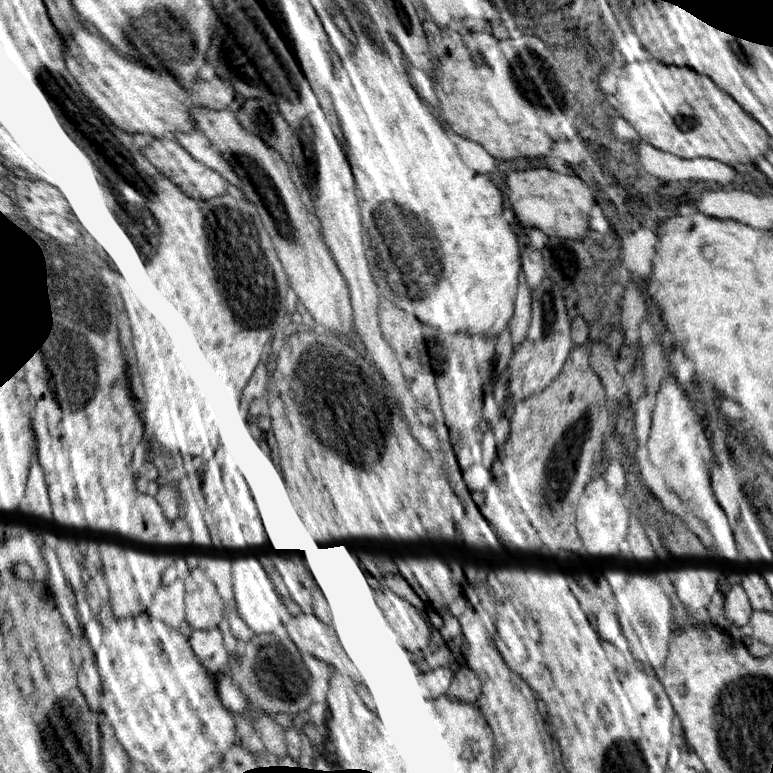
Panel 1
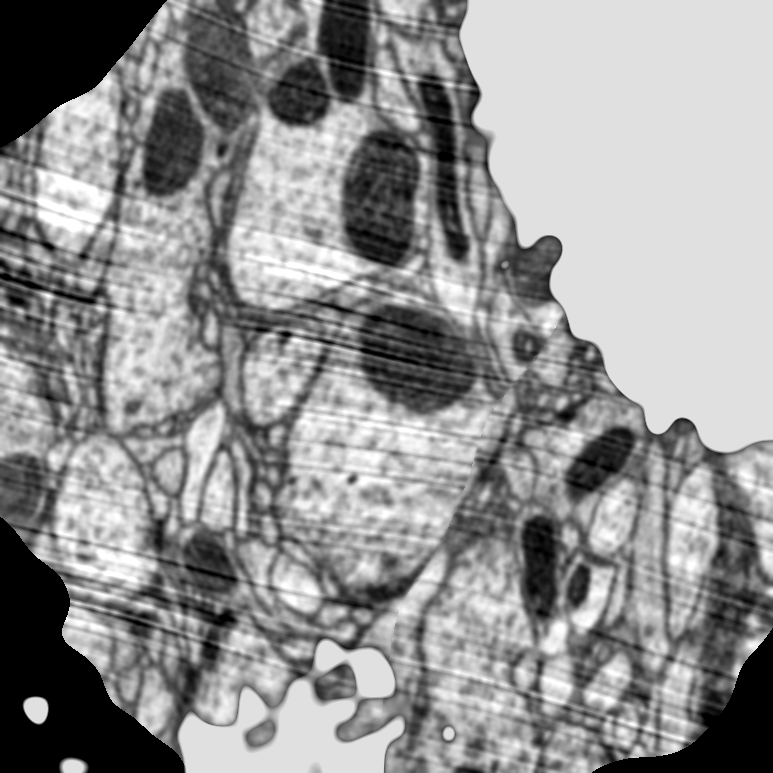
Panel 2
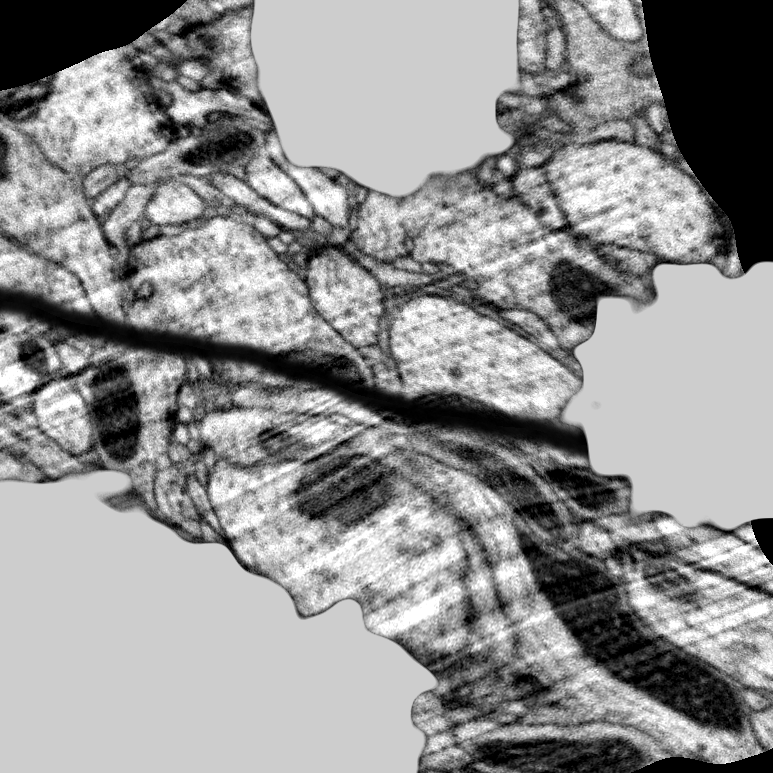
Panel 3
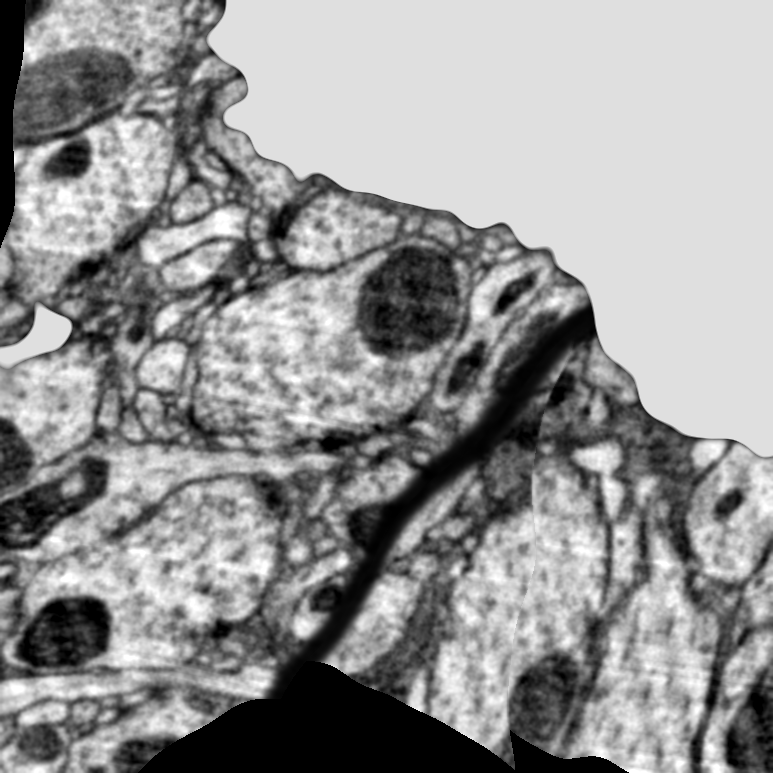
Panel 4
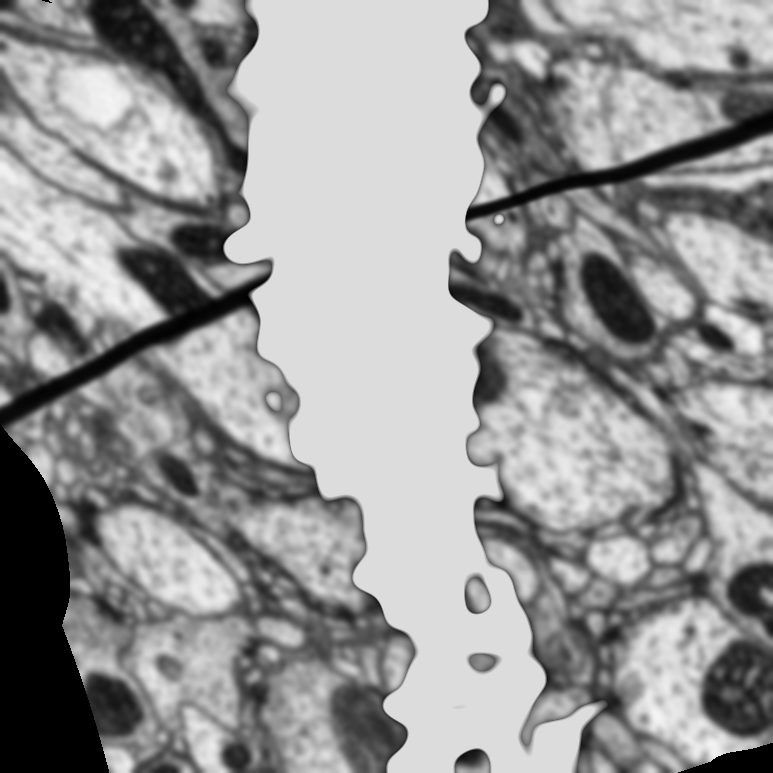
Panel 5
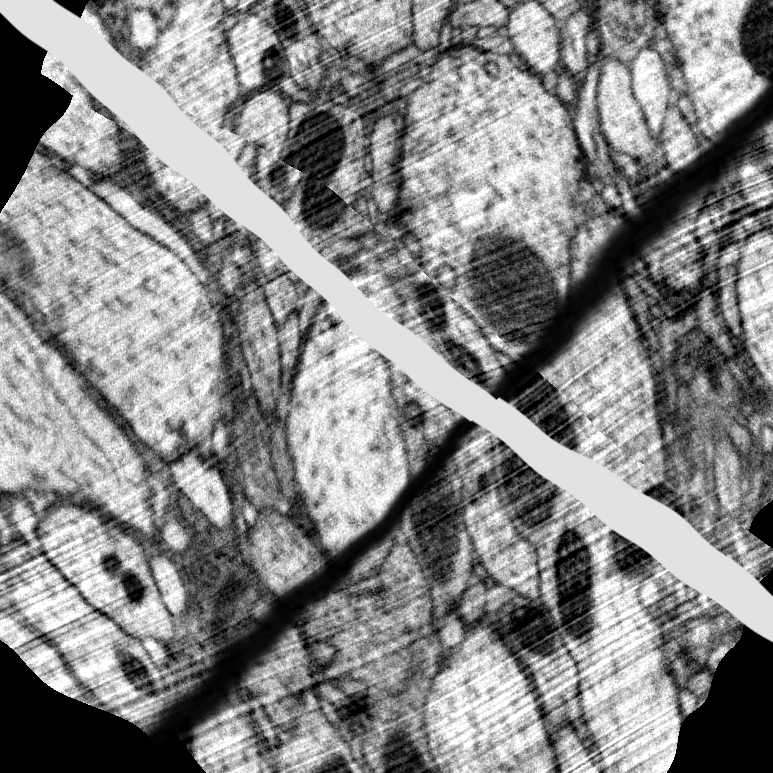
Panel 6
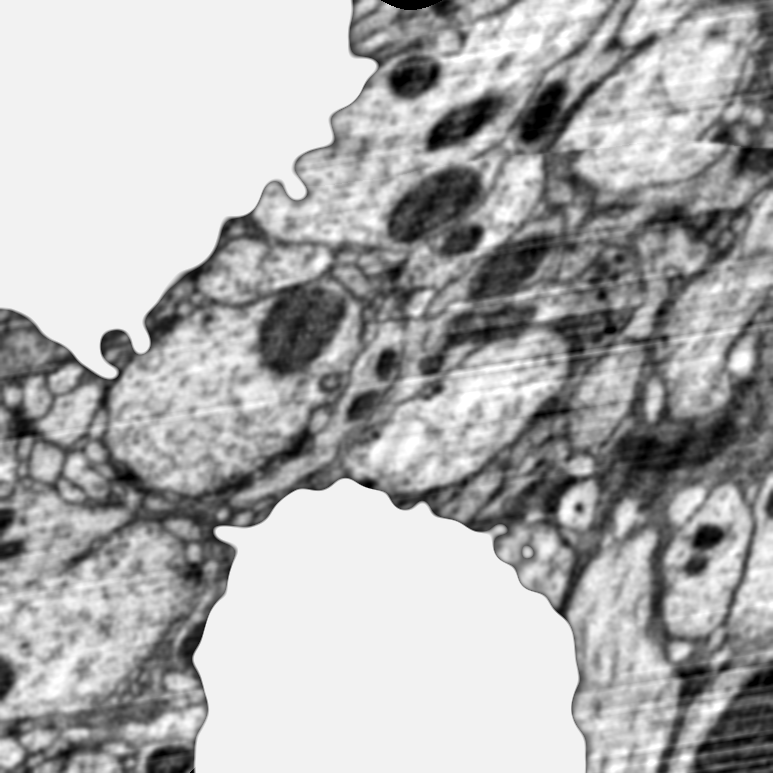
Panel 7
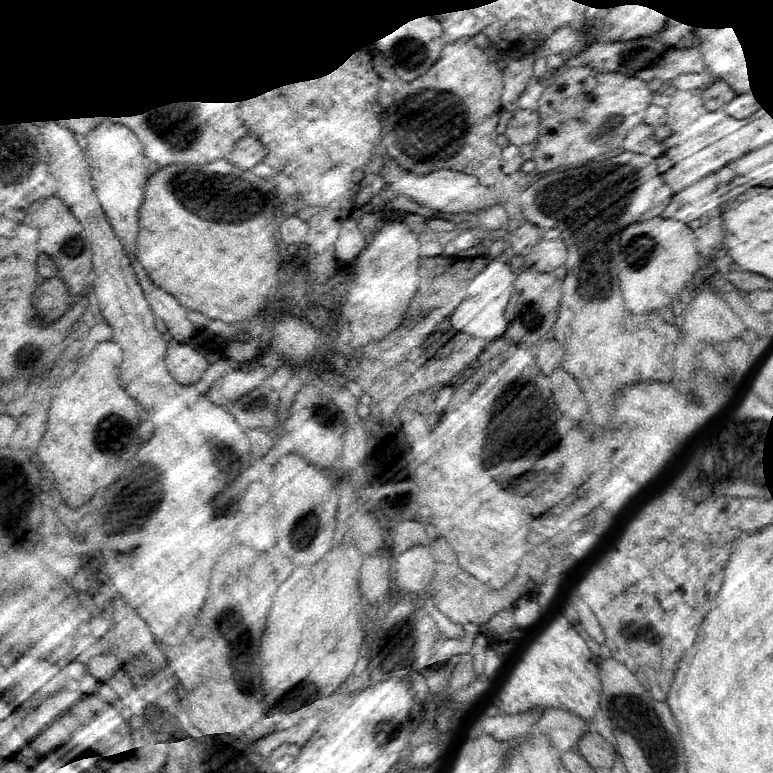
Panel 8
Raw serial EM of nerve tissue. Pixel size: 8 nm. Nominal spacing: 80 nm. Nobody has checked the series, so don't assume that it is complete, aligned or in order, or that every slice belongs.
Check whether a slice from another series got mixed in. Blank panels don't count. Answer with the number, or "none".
8

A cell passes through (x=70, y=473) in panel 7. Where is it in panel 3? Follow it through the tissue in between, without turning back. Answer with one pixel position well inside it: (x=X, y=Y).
(x=115, y=226)

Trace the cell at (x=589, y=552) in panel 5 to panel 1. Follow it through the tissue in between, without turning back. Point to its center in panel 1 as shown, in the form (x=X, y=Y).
(x=399, y=622)

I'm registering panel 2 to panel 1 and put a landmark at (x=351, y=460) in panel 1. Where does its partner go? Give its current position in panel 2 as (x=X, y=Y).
(x=413, y=397)

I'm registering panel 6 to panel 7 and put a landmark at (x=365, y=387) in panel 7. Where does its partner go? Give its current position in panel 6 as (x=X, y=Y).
(x=451, y=323)

